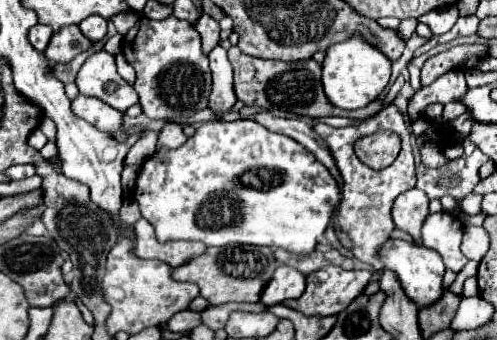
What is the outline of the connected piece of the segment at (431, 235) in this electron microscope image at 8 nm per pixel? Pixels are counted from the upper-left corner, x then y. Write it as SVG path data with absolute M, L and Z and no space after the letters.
M445 211L429 215L423 223L423 245L437 251L443 257L445 267L449 267L455 273L459 273L469 261L459 251L461 235L463 223L459 221L459 217L449 215Z

